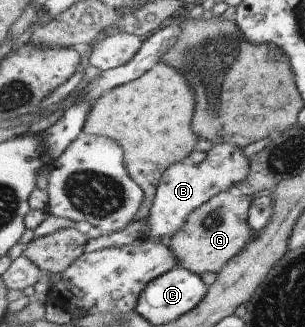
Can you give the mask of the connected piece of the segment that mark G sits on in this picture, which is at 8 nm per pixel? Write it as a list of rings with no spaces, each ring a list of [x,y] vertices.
[[[229,190],[198,207],[186,223],[185,230],[166,241],[168,247],[174,249],[172,253],[180,266],[200,276],[219,273],[238,255],[242,255],[242,251],[250,247],[256,235],[255,230],[250,227],[250,206],[254,199],[254,196]]]

